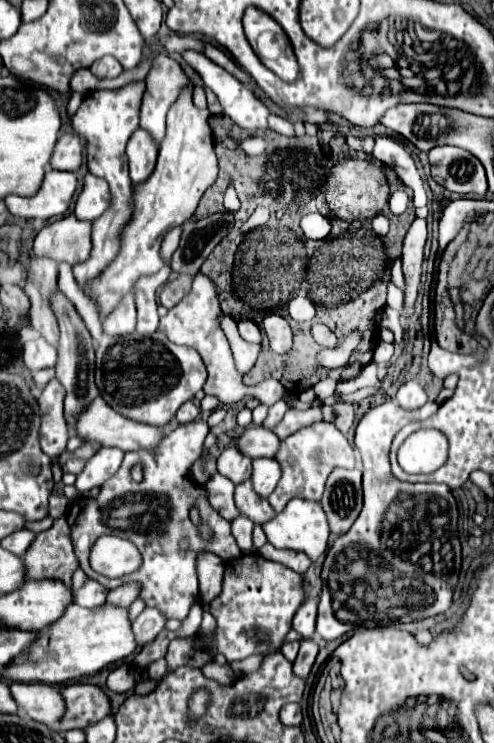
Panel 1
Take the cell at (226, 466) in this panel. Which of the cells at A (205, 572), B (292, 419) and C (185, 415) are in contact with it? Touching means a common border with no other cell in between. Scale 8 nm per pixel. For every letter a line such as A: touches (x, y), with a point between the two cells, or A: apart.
A: apart
B: apart
C: apart

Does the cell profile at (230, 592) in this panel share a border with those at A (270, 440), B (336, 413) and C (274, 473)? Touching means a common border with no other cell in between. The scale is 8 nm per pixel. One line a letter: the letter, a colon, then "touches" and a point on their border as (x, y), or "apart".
A: apart
B: apart
C: apart

